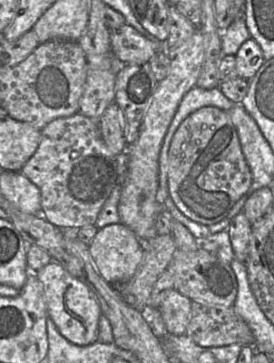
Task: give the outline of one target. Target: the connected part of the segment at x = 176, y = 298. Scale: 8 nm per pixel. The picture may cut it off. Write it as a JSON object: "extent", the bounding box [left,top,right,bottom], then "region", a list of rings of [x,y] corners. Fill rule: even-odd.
{"extent":[159,290,192,335],"region":[[[170,290],[164,297],[159,311],[167,331],[173,335],[183,335],[190,318],[192,301],[178,292]]]}

